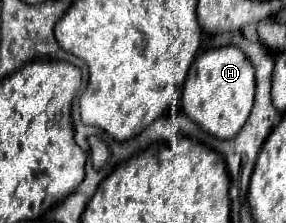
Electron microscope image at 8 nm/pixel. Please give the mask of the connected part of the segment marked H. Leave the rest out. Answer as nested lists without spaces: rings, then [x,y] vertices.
[[[226,45],[220,49],[208,49],[192,63],[184,91],[181,94],[181,108],[194,123],[218,139],[232,139],[246,123],[254,103],[254,65],[246,59],[240,47]]]

